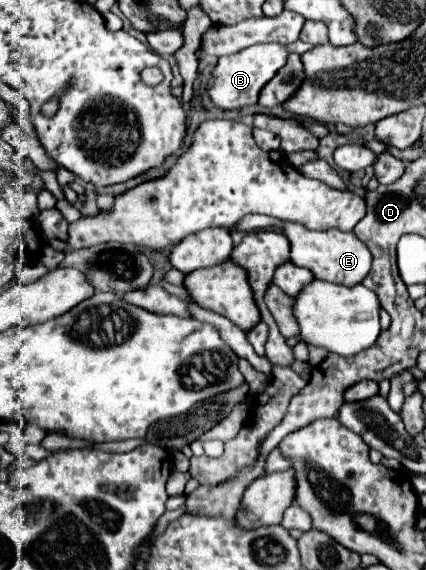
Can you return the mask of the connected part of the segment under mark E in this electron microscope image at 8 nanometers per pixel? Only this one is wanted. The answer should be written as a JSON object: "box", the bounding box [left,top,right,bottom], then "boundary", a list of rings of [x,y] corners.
{"box":[230,214,371,286],"boundary":[[[253,214],[245,216],[239,224],[230,231],[251,231],[265,229],[271,226],[279,226],[283,234],[291,242],[291,260],[295,264],[309,268],[315,278],[335,282],[335,284],[345,284],[345,286],[355,286],[359,284],[371,270],[371,252],[365,242],[361,242],[355,232],[343,232],[339,228],[325,230],[325,232],[313,232],[297,222],[287,222],[287,220],[278,220],[266,215]]]}

